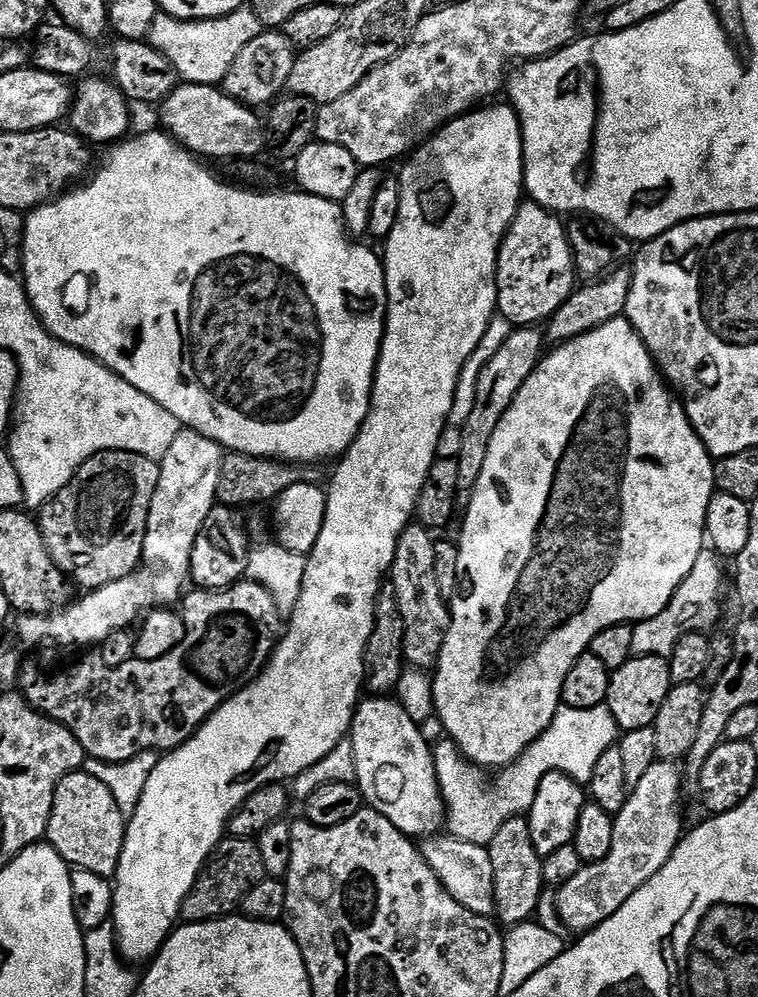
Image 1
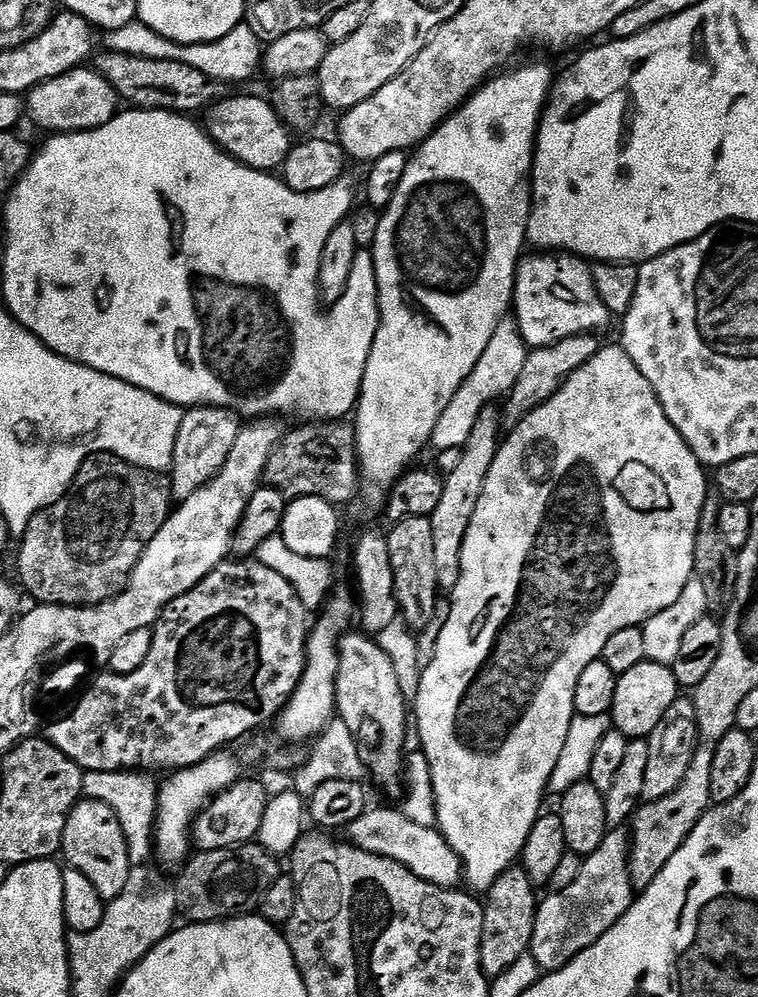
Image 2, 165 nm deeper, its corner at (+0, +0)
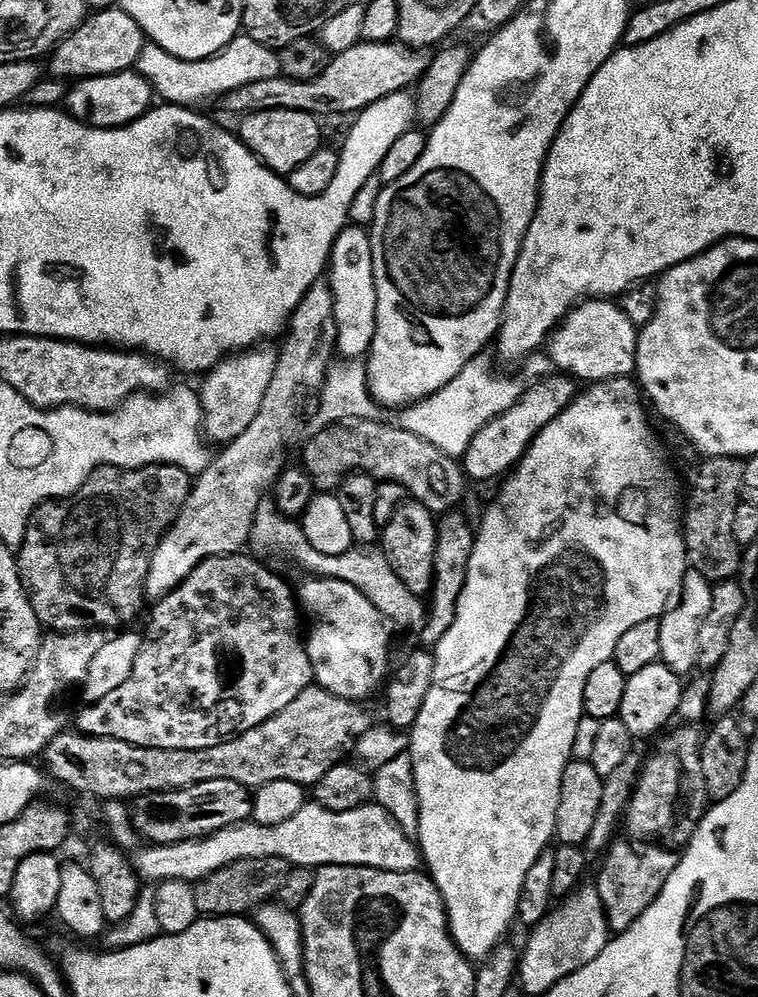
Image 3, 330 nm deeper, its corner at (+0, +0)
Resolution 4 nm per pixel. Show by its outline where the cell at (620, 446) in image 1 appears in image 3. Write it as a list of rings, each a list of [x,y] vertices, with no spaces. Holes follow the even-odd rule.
[[[628,378],[602,380],[585,388],[588,389],[585,392],[583,389],[569,408],[562,410],[562,414],[558,414],[546,430],[536,435],[528,453],[499,485],[500,493],[485,510],[480,524],[478,520],[474,554],[470,554],[470,570],[458,604],[458,614],[454,618],[454,626],[450,626],[450,630],[446,630],[434,646],[434,686],[430,686],[430,694],[426,694],[426,703],[422,705],[422,714],[418,714],[418,722],[410,730],[410,755],[414,762],[420,811],[418,847],[427,875],[432,877],[444,899],[452,940],[460,947],[460,953],[473,962],[487,960],[497,947],[505,943],[504,935],[518,920],[516,911],[518,898],[522,898],[522,882],[526,882],[530,866],[534,866],[534,862],[549,851],[551,844],[548,843],[553,843],[558,798],[562,794],[562,774],[569,760],[573,759],[574,734],[578,734],[578,722],[585,716],[582,694],[586,691],[590,673],[597,666],[612,660],[618,641],[626,630],[638,626],[638,622],[655,620],[668,611],[674,597],[683,589],[684,576],[690,571],[682,527],[682,496],[680,500],[676,472],[640,405],[641,389]]]

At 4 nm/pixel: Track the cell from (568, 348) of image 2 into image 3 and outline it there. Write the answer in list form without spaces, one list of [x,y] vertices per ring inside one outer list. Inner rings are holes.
[[[549,374],[543,380],[535,381],[525,391],[523,398],[514,406],[510,406],[510,410],[506,410],[506,414],[494,418],[486,426],[482,426],[478,434],[474,434],[474,442],[470,442],[462,458],[465,476],[472,482],[496,479],[499,481],[507,477],[528,453],[528,447],[534,442],[536,435],[546,430],[546,426],[550,426],[550,422],[554,422],[554,418],[558,418],[562,410],[569,408],[577,395],[577,381],[567,374]]]

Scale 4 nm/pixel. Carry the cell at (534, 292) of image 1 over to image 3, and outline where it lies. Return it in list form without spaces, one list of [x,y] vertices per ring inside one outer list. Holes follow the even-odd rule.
[[[589,298],[577,304],[564,323],[556,327],[546,345],[546,352],[561,373],[577,381],[622,380],[635,373],[639,337],[634,322],[626,318],[619,303],[608,298]]]

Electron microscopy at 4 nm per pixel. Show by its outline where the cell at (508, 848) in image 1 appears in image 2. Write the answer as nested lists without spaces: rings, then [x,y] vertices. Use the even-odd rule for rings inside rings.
[[[520,866],[508,868],[495,880],[494,886],[488,888],[483,901],[482,945],[479,946],[479,960],[485,976],[495,978],[509,969],[518,958],[529,955],[538,907],[536,892],[538,892],[537,885],[530,882],[530,878]]]

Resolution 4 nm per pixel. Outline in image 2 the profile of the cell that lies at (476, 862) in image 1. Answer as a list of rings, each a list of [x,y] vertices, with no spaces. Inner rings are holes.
[[[369,807],[354,823],[346,829],[347,839],[356,847],[370,854],[378,854],[406,866],[418,878],[439,888],[459,889],[462,884],[462,865],[458,854],[446,842],[446,838],[436,828],[418,826],[410,822],[403,811],[392,808]]]

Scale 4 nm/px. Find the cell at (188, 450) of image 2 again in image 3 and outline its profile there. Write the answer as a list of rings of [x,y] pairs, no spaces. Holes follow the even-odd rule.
[[[260,346],[255,350],[245,350],[239,354],[233,354],[221,360],[211,372],[203,377],[204,385],[199,385],[198,388],[200,405],[204,411],[203,433],[213,445],[215,445],[214,443],[216,446],[229,444],[251,426],[254,418],[258,418],[258,410],[262,410],[262,398],[266,398],[266,390],[274,378],[274,366],[278,355],[275,347],[268,347],[272,346]]]

